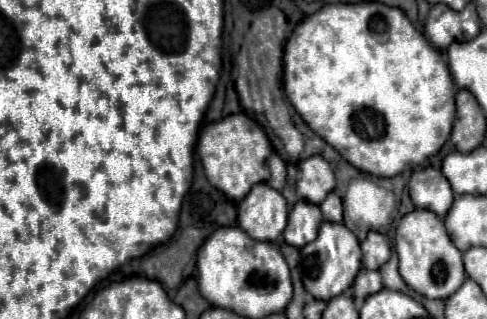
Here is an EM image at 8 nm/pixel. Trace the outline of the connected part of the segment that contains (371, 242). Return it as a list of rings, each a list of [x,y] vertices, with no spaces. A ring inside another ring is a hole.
[[[370,231],[368,237],[362,241],[362,253],[362,265],[366,269],[380,269],[390,259],[390,245],[382,233]]]

